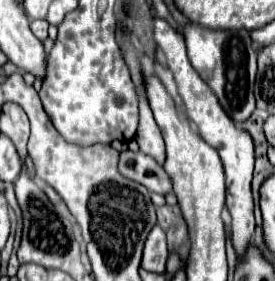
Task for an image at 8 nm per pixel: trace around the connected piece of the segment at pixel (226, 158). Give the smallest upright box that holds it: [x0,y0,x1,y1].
[153,18,255,258]

